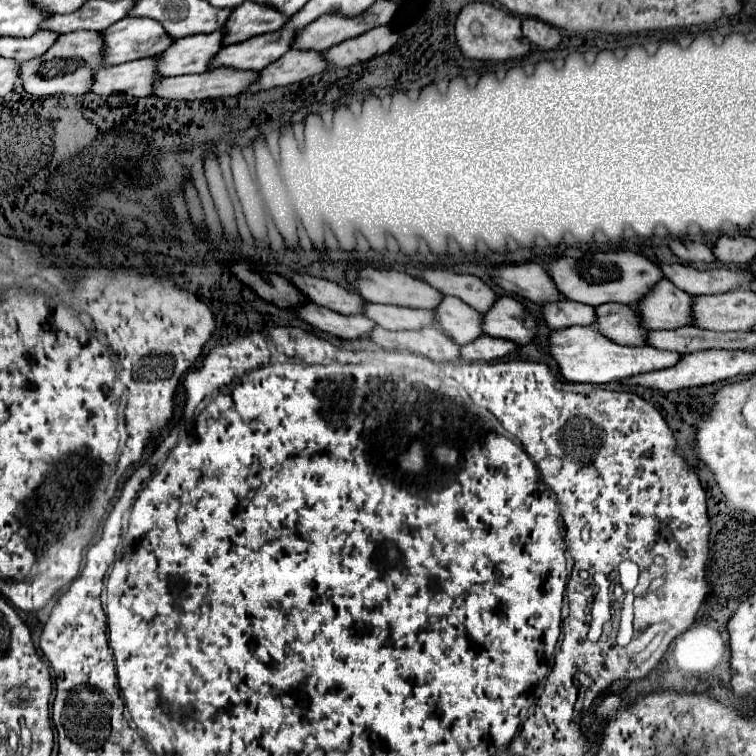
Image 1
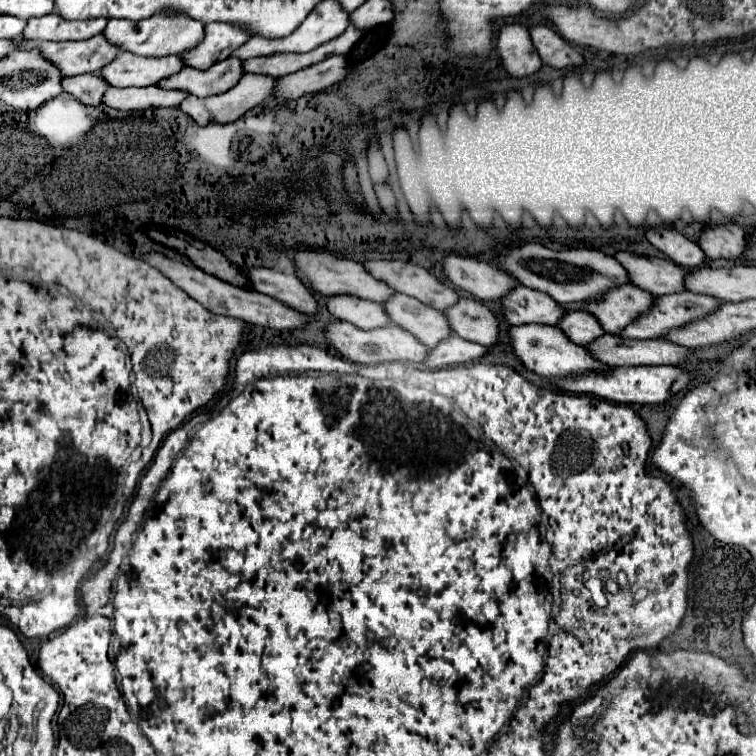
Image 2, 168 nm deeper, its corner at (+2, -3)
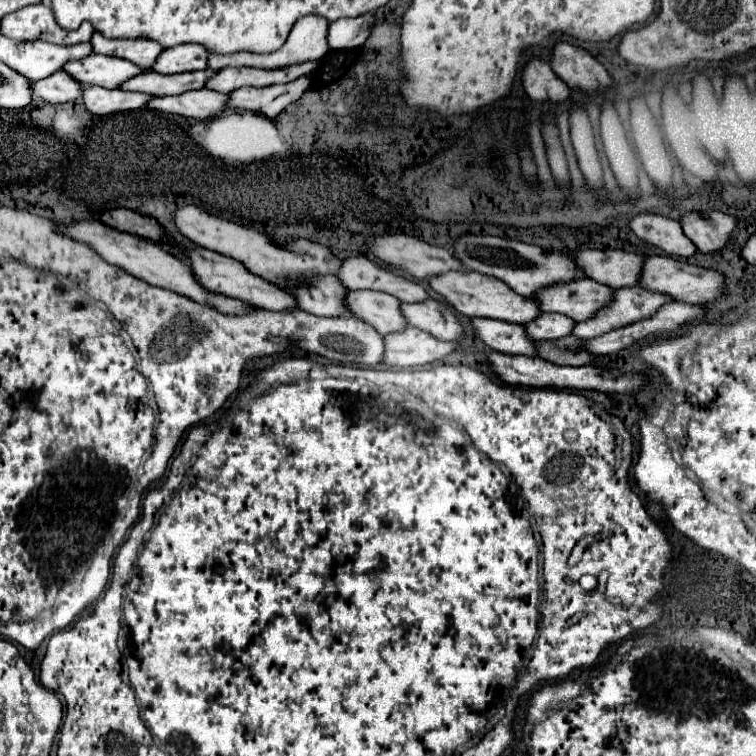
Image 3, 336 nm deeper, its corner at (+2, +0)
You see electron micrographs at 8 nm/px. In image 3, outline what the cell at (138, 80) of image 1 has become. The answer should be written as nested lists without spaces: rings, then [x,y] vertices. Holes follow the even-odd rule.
[[[59,71],[47,79],[35,81],[33,95],[45,99],[47,103],[69,103],[83,97],[83,85],[67,71]]]

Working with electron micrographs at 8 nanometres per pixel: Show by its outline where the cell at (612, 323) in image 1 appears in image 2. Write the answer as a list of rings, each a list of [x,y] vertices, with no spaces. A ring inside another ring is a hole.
[[[567,312],[557,326],[567,334],[567,338],[571,338],[575,344],[583,344],[583,346],[587,342],[591,342],[593,338],[603,336],[603,328],[587,312]]]

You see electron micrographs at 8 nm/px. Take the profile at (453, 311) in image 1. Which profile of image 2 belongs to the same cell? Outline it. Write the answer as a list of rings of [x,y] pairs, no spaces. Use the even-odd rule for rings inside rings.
[[[395,294],[393,298],[387,298],[383,308],[395,326],[415,334],[415,338],[419,338],[419,342],[429,348],[437,346],[439,340],[451,334],[443,312],[433,310],[405,294]]]

